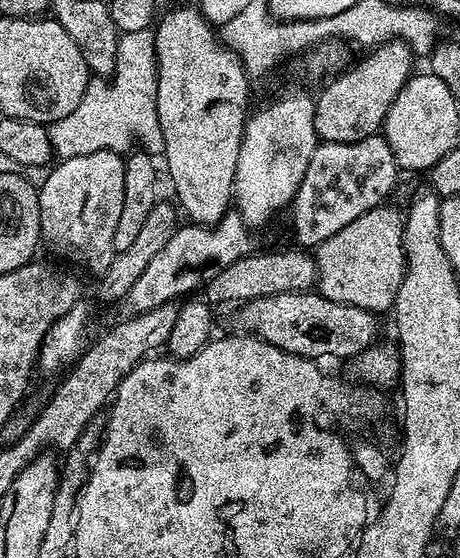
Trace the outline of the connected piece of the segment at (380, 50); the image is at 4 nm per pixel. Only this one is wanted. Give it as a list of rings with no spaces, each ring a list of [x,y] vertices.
[[[400,40],[387,41],[370,50],[371,57],[363,57],[352,69],[347,69],[336,81],[331,81],[315,97],[315,133],[320,142],[353,143],[366,137],[374,137],[382,130],[383,120],[397,97],[397,91],[413,76],[411,61],[413,54],[410,46]]]

